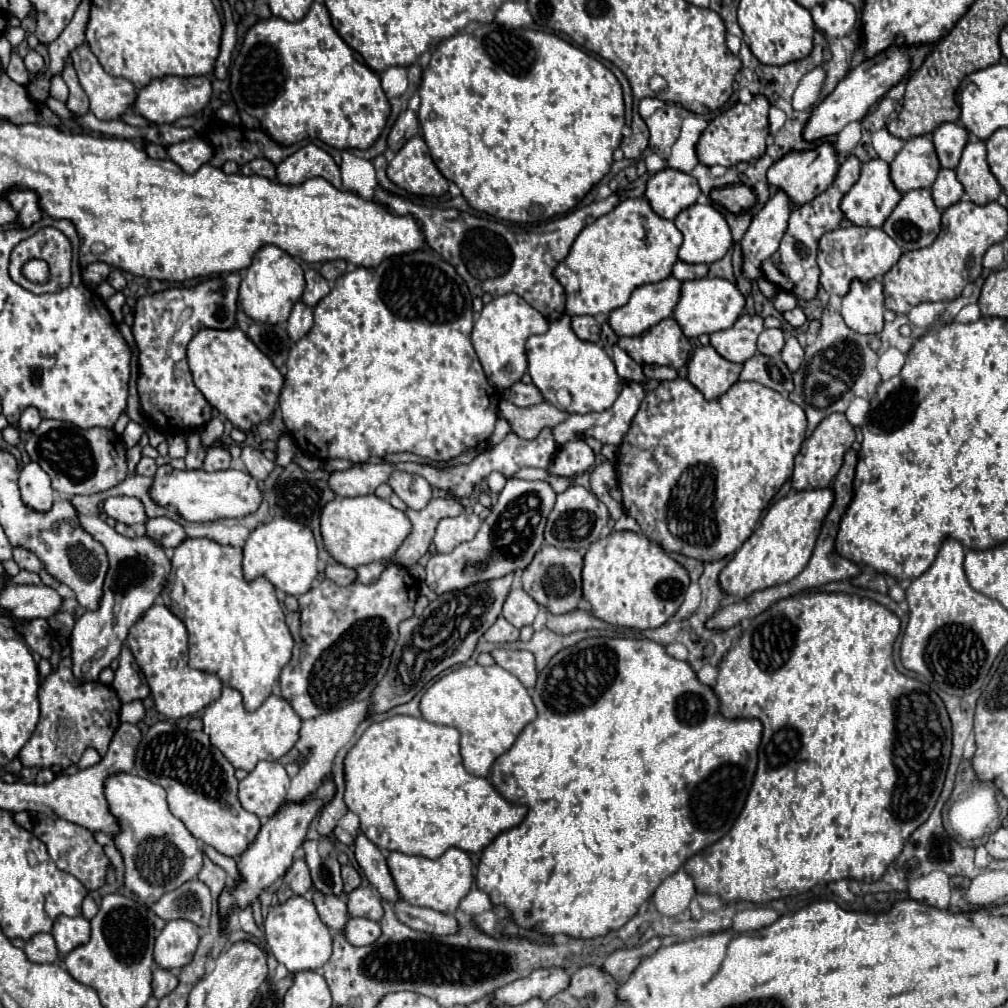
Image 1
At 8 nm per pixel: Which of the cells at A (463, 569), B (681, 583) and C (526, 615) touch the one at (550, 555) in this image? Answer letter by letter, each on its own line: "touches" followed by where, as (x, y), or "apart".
A: touches (530, 562)
B: touches (581, 579)
C: touches (530, 595)

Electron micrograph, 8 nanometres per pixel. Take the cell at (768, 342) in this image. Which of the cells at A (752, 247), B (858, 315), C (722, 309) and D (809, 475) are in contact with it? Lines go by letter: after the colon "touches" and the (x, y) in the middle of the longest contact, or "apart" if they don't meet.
A: apart
B: apart
C: apart
D: apart

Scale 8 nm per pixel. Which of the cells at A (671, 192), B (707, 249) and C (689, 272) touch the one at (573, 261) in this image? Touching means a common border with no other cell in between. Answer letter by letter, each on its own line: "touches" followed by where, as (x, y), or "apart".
A: touches (654, 210)
B: touches (682, 237)
C: touches (672, 267)

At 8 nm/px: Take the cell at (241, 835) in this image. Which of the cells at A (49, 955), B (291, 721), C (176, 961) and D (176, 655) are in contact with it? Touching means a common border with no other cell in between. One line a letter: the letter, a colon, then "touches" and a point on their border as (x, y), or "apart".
A: apart
B: touches (218, 749)
C: apart
D: touches (171, 720)

